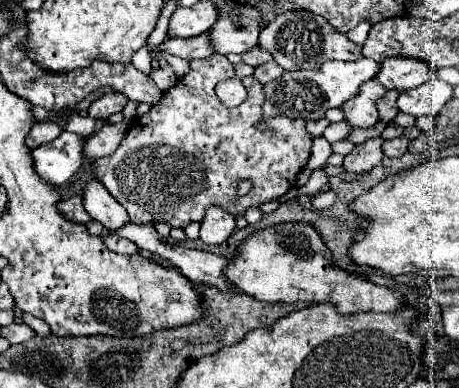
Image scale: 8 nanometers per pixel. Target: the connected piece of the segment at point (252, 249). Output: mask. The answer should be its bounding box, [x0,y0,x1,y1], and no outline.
[225,223,403,313]

